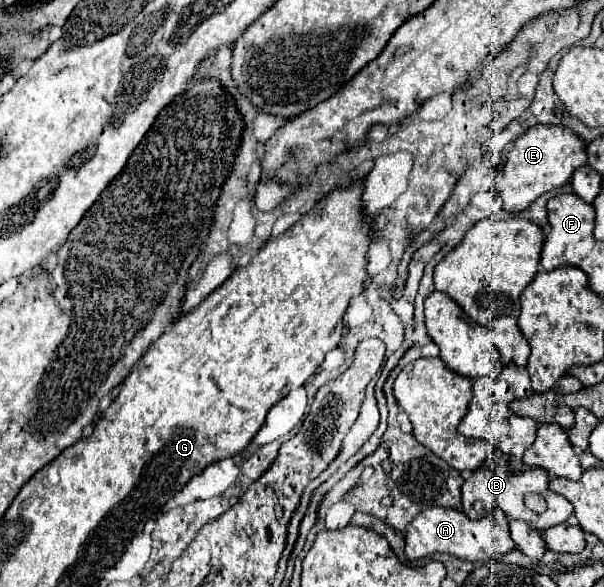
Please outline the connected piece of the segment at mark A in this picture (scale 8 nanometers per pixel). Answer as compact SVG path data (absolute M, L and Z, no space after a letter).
M427 508L423 510L423 514L419 514L405 532L405 556L407 560L423 560L429 558L437 552L447 552L449 556L455 558L463 558L469 562L477 562L477 560L487 560L493 556L501 556L507 554L509 550L513 550L513 540L509 536L509 522L507 516L503 514L503 510L495 508L489 510L483 518L479 520L471 520L467 518L461 510L451 510L451 508Z

